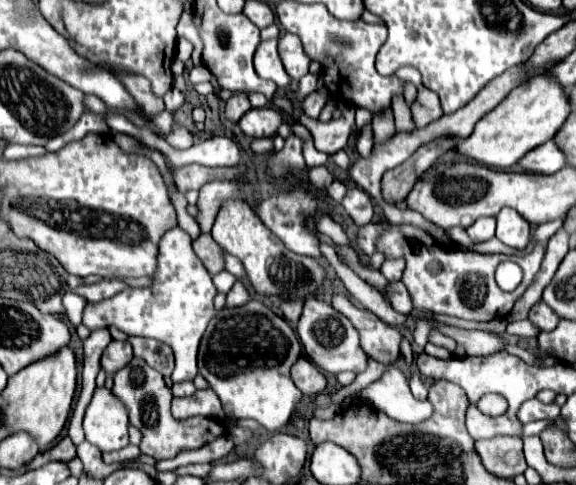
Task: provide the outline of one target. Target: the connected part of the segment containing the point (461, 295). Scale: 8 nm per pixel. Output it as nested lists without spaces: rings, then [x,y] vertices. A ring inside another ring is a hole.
[[[390,225],[376,241],[376,251],[384,253],[386,259],[404,259],[406,269],[402,275],[402,283],[406,285],[414,309],[420,313],[446,313],[450,317],[472,319],[472,321],[490,321],[494,317],[508,315],[514,303],[522,297],[522,293],[532,285],[536,273],[540,271],[546,247],[542,243],[532,245],[530,251],[512,253],[512,255],[482,255],[460,249],[442,249],[430,237],[430,233],[414,227],[414,225]],[[500,261],[514,261],[522,267],[524,277],[520,287],[512,293],[500,291],[494,281],[494,271]]]

